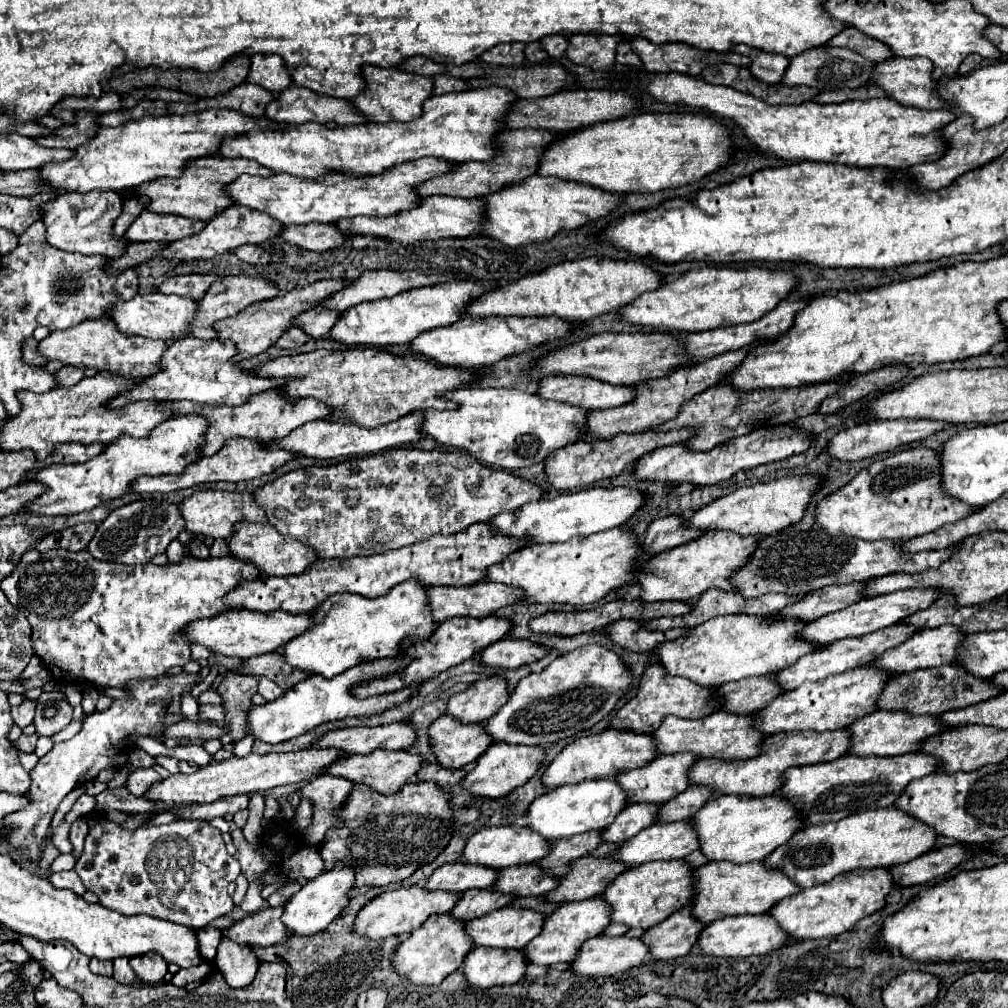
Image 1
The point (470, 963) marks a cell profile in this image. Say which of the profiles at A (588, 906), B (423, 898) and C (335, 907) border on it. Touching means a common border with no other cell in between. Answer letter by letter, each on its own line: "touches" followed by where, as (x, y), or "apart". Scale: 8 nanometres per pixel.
A: touches (524, 957)
B: apart
C: apart

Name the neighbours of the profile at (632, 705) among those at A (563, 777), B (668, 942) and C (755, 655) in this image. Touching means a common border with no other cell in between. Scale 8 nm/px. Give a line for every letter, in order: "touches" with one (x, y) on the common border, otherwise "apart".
A: touches (628, 730)
B: apart
C: touches (683, 677)

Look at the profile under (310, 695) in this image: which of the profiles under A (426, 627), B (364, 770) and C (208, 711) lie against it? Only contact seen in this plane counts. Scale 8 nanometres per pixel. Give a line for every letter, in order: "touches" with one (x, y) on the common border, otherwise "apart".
A: touches (350, 667)
B: apart
C: apart

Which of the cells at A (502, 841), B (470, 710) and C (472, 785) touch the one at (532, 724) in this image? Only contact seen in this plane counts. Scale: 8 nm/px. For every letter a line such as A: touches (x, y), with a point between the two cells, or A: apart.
A: apart
B: touches (497, 708)
C: touches (518, 744)

